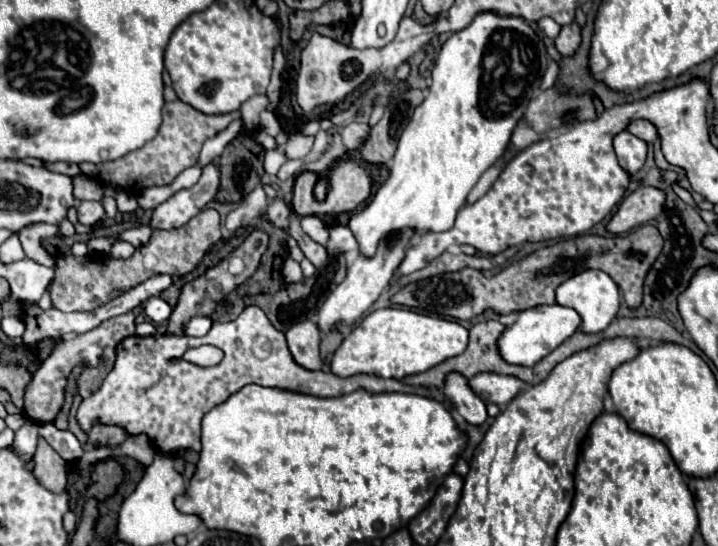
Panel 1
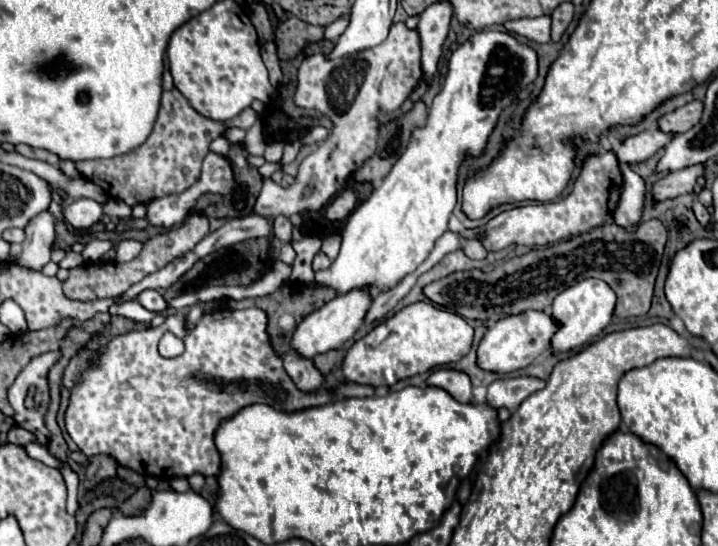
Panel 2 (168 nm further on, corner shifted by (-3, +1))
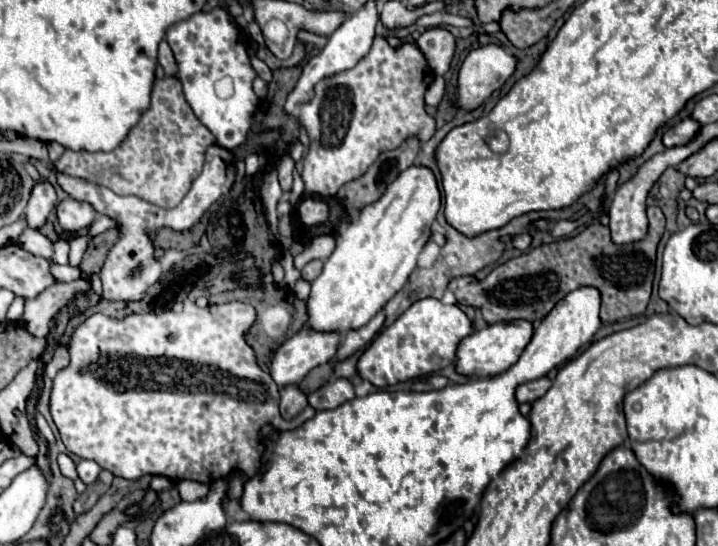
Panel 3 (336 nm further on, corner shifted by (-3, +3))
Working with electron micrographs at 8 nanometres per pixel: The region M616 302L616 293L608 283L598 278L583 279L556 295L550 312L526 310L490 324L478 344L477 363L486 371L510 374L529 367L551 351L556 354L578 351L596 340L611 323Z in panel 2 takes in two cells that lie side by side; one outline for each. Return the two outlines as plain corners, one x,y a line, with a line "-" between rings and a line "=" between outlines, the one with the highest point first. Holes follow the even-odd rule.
588,278
567,287
556,295
551,305
552,318
560,323
560,329
552,336
552,351
560,352
578,351
591,341
599,337
604,328
612,321
616,308
617,296
608,283
598,278
=
526,310
499,319
489,325
486,335
478,344
477,363
486,371
501,374
529,367
532,362
552,351
552,336
560,326
550,312
538,310

